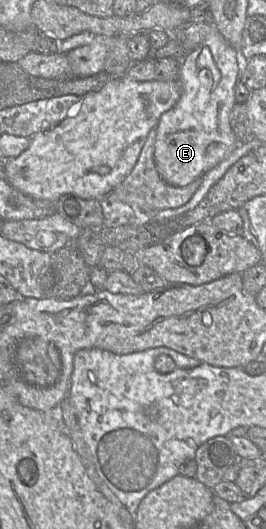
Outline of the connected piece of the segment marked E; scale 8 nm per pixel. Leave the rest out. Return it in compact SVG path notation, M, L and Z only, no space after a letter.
M214 22L205 39L181 60L178 82L181 88L179 101L164 112L157 124L154 161L164 181L174 186L186 186L228 157L238 145L230 125L230 113L236 103L235 86L242 70L242 54L238 53L221 35Z

